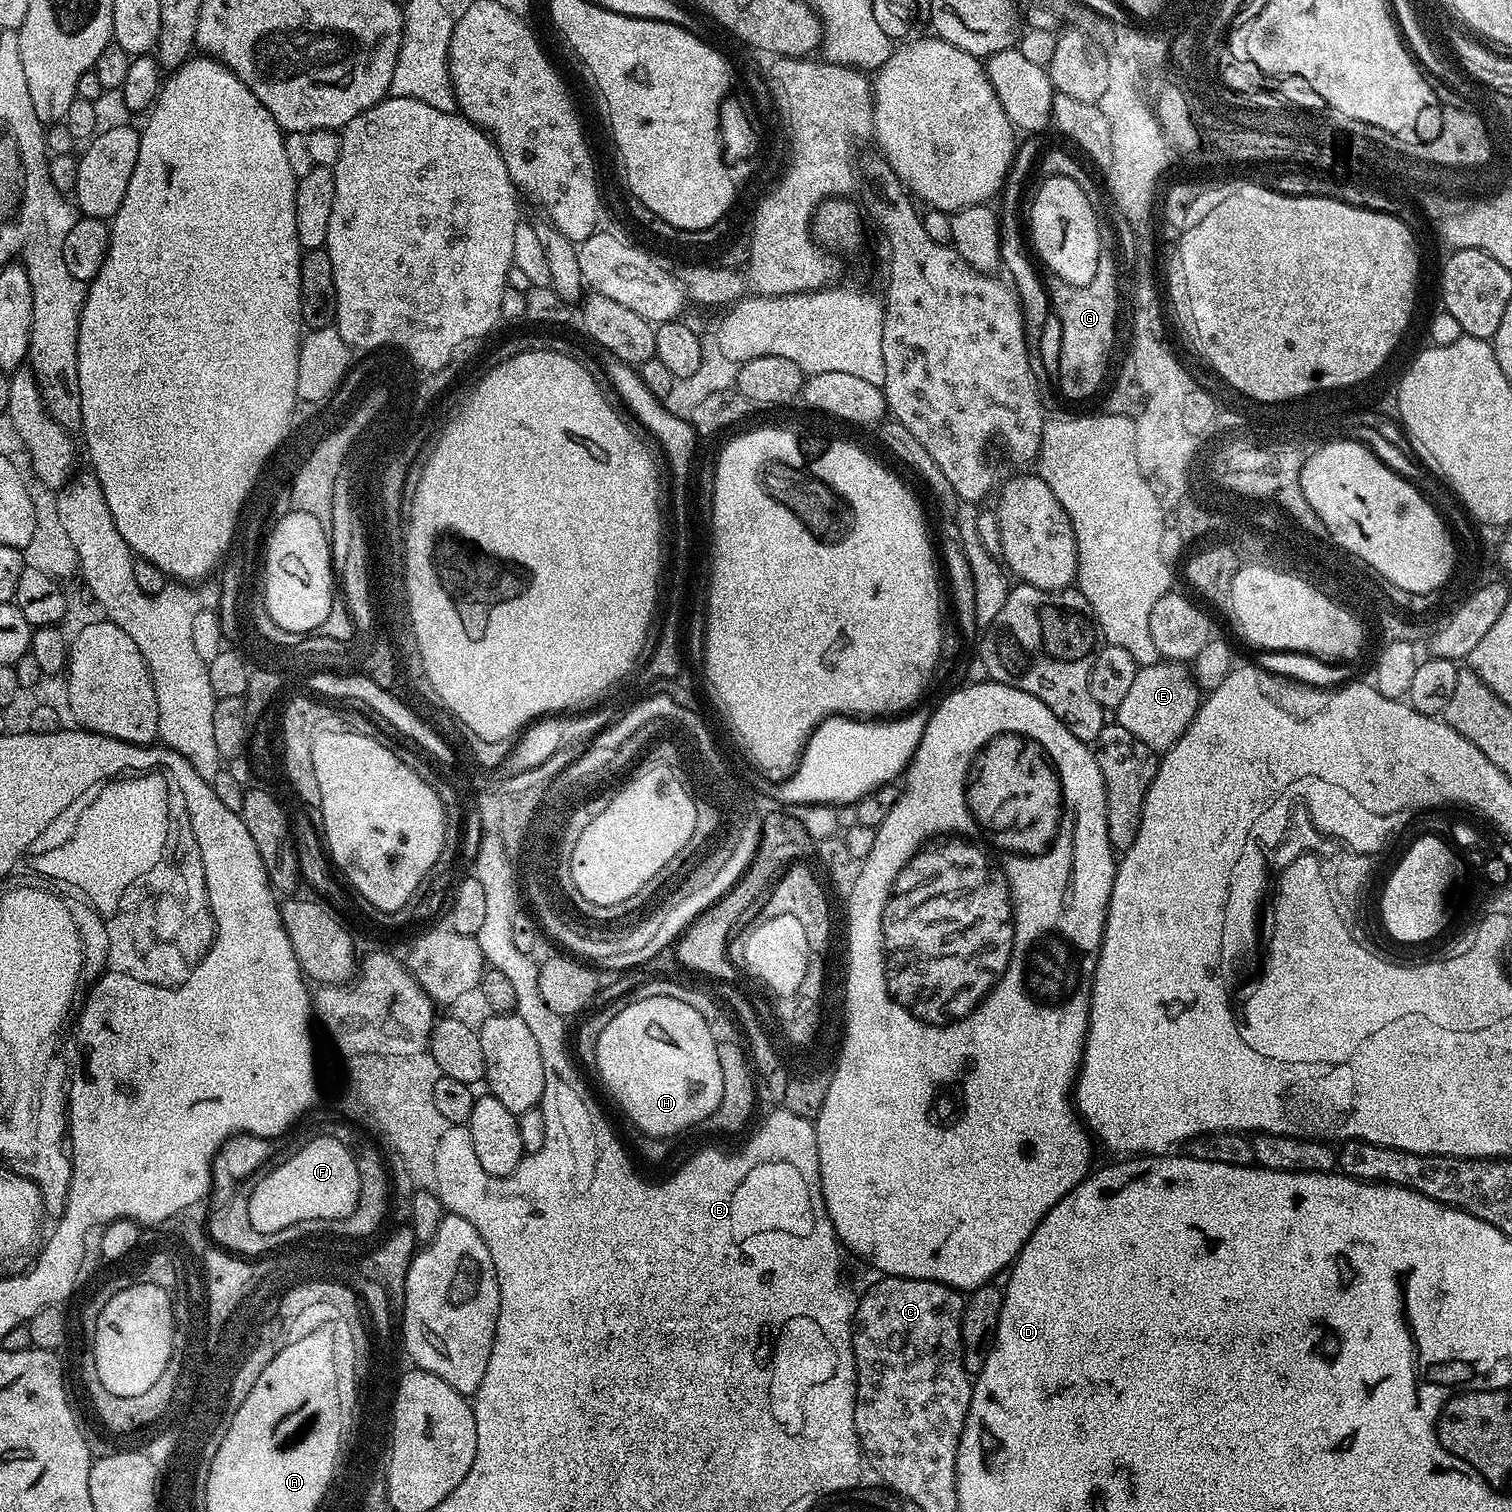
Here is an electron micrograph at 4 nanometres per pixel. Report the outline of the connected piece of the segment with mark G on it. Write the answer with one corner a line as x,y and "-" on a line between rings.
1108,252
1098,254
1098,270
1086,286
1074,286
1065,280
1060,284
1052,284
1052,290
1048,294
1051,315
1060,323
1060,357
1056,360
1056,380
1060,383
1060,392
1068,400
1084,400
1092,396
1096,391
1101,391
1100,383
1105,383
1103,375
1104,355
1108,351
1108,343
1111,340
1112,312
1113,312
1113,273
1112,256

